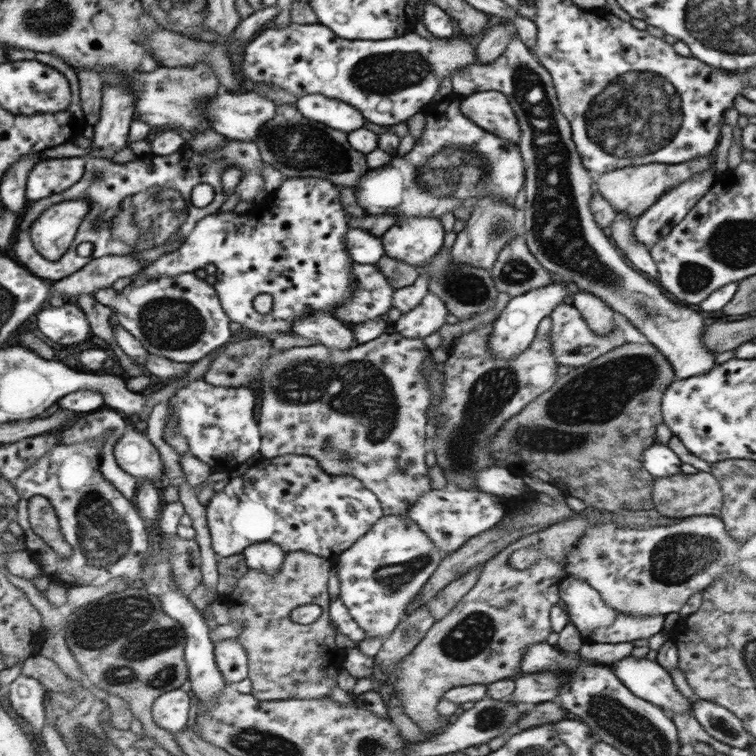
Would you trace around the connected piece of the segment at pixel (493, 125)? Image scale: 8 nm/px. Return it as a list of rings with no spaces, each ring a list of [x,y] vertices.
[[[489,90],[462,96],[460,110],[486,132],[494,133],[507,142],[519,143],[521,130],[518,117],[503,92]]]

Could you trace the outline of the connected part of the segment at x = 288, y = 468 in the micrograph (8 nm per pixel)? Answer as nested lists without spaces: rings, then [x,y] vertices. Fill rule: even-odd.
[[[282,455],[272,459],[262,458],[255,465],[252,465],[243,476],[229,478],[228,484],[225,485],[224,489],[215,492],[215,495],[210,498],[210,501],[205,507],[207,512],[207,525],[209,534],[211,535],[211,548],[220,558],[243,553],[246,548],[250,547],[250,544],[272,543],[278,546],[285,554],[288,552],[306,552],[334,561],[338,555],[362,539],[362,536],[366,535],[370,531],[370,528],[384,516],[378,497],[370,489],[364,487],[360,480],[346,474],[330,475],[320,469],[320,465],[318,465],[316,459],[306,455]]]

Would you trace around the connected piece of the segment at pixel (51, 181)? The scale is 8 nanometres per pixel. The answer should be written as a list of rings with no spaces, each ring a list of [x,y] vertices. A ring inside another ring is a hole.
[[[87,157],[41,159],[29,172],[27,194],[29,201],[38,201],[62,194],[85,174]]]

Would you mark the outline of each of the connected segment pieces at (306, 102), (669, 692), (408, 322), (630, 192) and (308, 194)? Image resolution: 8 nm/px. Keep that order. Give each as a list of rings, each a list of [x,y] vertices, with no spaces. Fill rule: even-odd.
[[[305,94],[298,98],[296,107],[304,118],[322,122],[342,132],[352,132],[364,126],[364,118],[359,110],[341,100],[326,98],[322,94]]]
[[[630,655],[619,660],[612,669],[632,694],[659,706],[665,712],[692,712],[694,701],[678,690],[668,670],[657,661]]]
[[[426,291],[421,303],[394,322],[394,331],[408,338],[426,338],[447,322],[449,315],[444,302],[435,294]]]
[[[711,155],[709,158],[690,160],[680,164],[650,163],[618,168],[597,175],[594,187],[600,193],[600,196],[614,207],[616,212],[626,213],[631,217],[638,218],[648,207],[656,204],[665,192],[690,180],[692,176],[700,174],[709,163],[713,163],[713,160],[714,155]]]
[[[314,176],[308,177],[289,177],[282,181],[282,184],[276,189],[268,194],[268,199],[264,202],[263,212],[260,213],[236,213],[233,210],[205,216],[202,220],[199,220],[196,223],[196,226],[192,229],[192,232],[186,237],[186,240],[174,251],[164,253],[158,260],[151,262],[149,265],[146,265],[138,275],[132,275],[132,278],[144,278],[144,276],[152,279],[157,279],[159,276],[176,276],[178,274],[186,272],[194,272],[199,268],[203,268],[206,264],[214,264],[217,268],[215,276],[217,281],[215,282],[215,288],[218,293],[218,296],[221,296],[221,301],[225,307],[225,312],[232,317],[233,322],[241,324],[243,329],[250,330],[254,336],[264,336],[268,339],[273,339],[278,334],[288,334],[290,335],[293,330],[293,324],[295,320],[298,320],[303,316],[303,314],[308,314],[313,310],[319,310],[320,312],[325,312],[326,314],[333,314],[333,308],[337,304],[341,304],[343,300],[349,300],[351,298],[351,286],[353,286],[352,269],[355,265],[355,260],[351,257],[348,252],[348,249],[345,245],[345,236],[346,233],[351,229],[350,224],[348,223],[348,214],[342,207],[340,202],[341,190],[339,185],[332,184],[329,180],[324,180],[323,178],[318,178]],[[258,294],[270,294],[273,298],[273,307],[272,311],[267,314],[261,314],[254,310],[252,306],[252,301]]]

